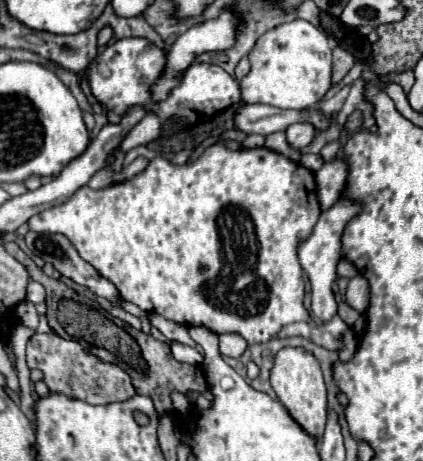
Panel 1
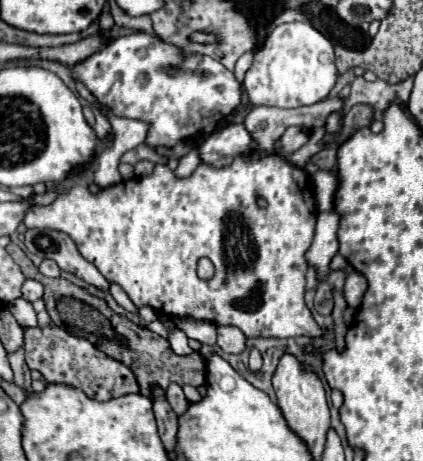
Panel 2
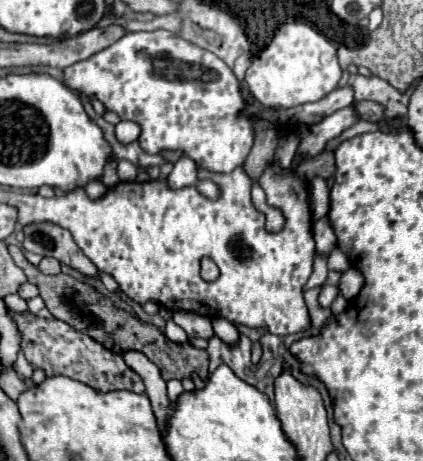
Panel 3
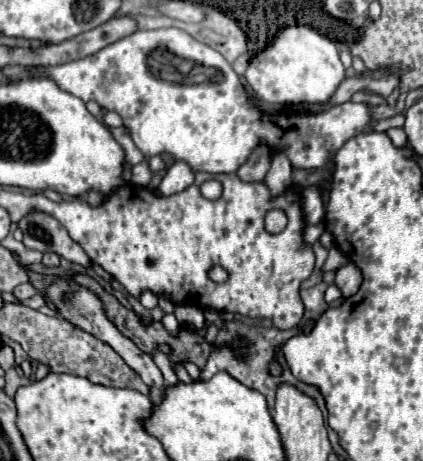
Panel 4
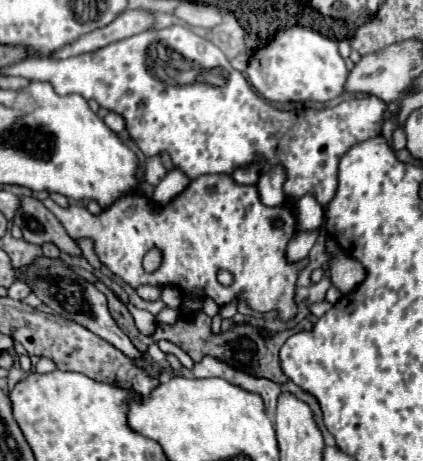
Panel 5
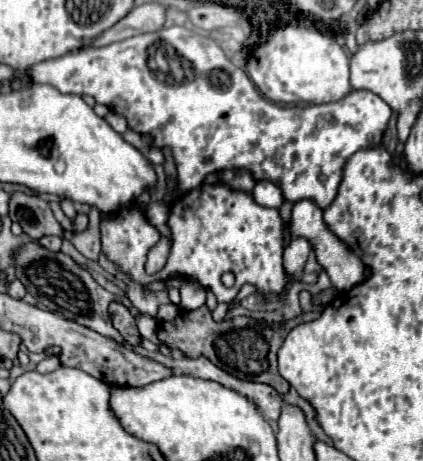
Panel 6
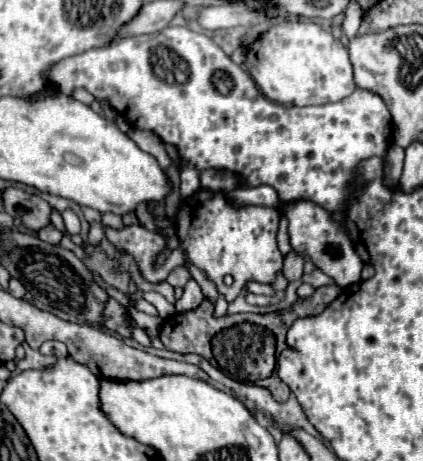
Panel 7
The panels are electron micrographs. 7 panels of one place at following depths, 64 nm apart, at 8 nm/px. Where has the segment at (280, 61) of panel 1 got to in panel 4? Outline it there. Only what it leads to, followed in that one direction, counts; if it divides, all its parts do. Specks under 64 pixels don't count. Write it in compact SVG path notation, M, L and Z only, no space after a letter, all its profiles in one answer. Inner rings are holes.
M288 26L268 48L252 58L244 76L256 96L268 104L290 106L302 102L326 102L344 80L344 64L330 38L318 34L310 26Z

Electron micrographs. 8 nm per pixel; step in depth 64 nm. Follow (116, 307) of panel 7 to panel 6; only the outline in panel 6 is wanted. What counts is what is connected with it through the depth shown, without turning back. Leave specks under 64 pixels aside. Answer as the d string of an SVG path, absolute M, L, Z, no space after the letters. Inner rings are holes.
M112 302L112 318L116 320L116 330L122 334L122 338L128 344L138 346L140 344L140 334L138 334L136 320L130 314L130 310L124 304L120 304L120 302Z

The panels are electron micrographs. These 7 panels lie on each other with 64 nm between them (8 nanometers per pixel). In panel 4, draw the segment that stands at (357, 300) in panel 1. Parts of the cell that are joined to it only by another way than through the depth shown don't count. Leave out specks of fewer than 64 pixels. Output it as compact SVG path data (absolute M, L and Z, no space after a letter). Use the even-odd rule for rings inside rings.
M348 262L348 264L340 266L336 270L334 284L340 288L340 292L342 292L344 298L352 296L352 292L356 292L360 288L360 284L362 284L362 272L360 272L360 268L354 262Z

